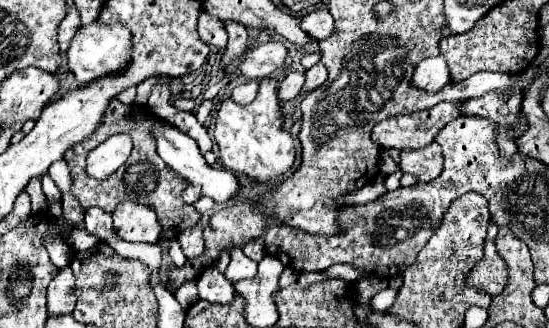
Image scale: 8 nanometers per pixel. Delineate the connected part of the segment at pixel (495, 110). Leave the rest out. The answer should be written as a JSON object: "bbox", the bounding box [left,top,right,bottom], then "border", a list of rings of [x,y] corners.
{"bbox":[460,86,522,156],"border":[[[516,86],[510,94],[504,92],[488,92],[482,98],[476,100],[468,100],[464,102],[464,110],[460,110],[466,116],[482,116],[482,118],[490,118],[494,122],[498,122],[498,146],[504,152],[504,156],[512,156],[516,152],[516,144],[512,142],[512,138],[508,138],[506,134],[510,134],[518,112],[520,112],[520,104],[522,104],[522,88]]]}

